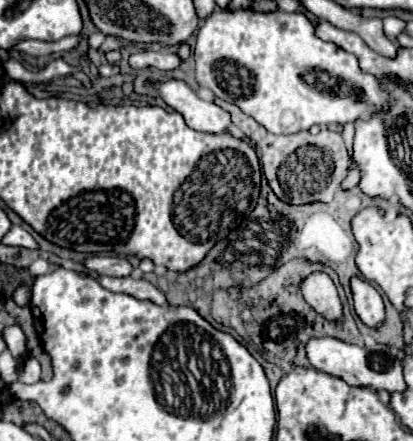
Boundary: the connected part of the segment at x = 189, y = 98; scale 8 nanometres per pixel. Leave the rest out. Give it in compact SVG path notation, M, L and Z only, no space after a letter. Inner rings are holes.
M166 80L158 82L156 90L160 98L176 112L180 112L186 124L200 132L224 132L232 122L230 114L224 112L220 106L204 102L198 94L182 80Z

